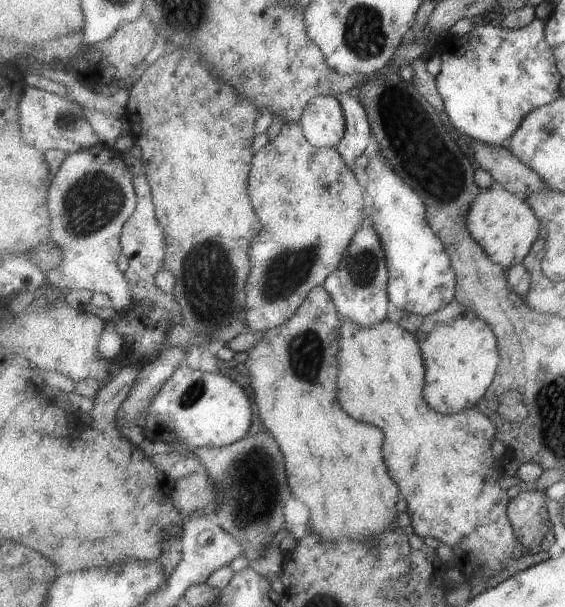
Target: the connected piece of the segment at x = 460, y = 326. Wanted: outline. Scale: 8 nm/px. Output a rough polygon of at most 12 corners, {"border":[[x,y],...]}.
{"border":[[454,299],[413,333],[426,402],[476,408],[500,364],[491,325]]}

